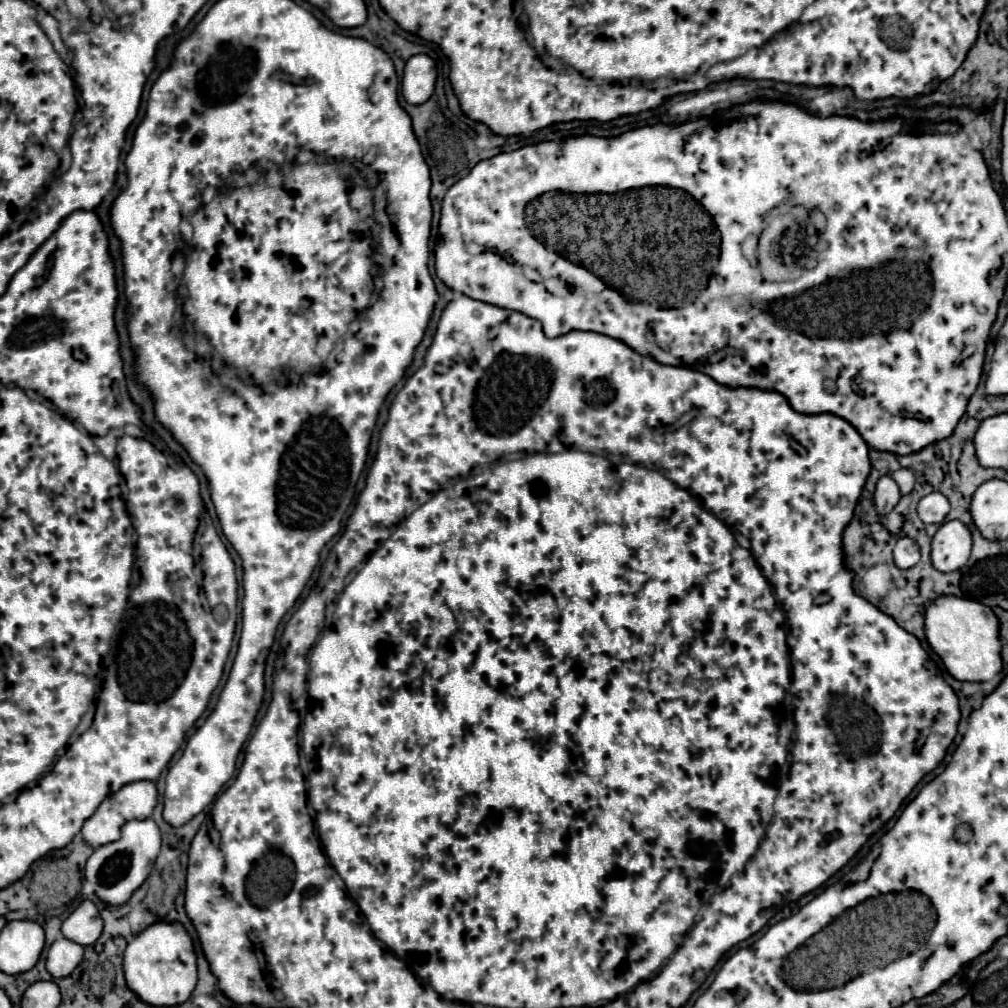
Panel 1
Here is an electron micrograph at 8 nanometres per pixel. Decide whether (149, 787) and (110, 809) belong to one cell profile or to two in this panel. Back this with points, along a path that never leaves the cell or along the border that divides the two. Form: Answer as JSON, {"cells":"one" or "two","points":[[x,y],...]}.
{"cells":"one","points":[[132,801]]}

